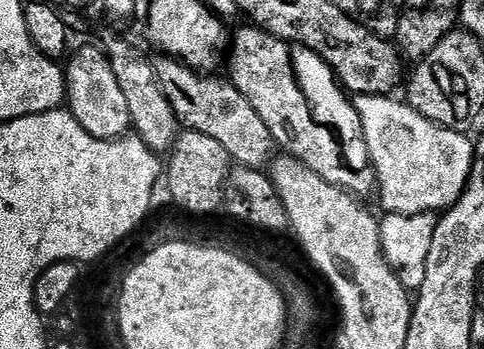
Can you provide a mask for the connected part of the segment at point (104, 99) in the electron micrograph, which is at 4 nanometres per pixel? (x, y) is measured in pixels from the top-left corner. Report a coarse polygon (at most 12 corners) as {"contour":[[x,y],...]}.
{"contour":[[100,46],[63,67],[67,110],[91,137],[130,130],[127,101]]}

